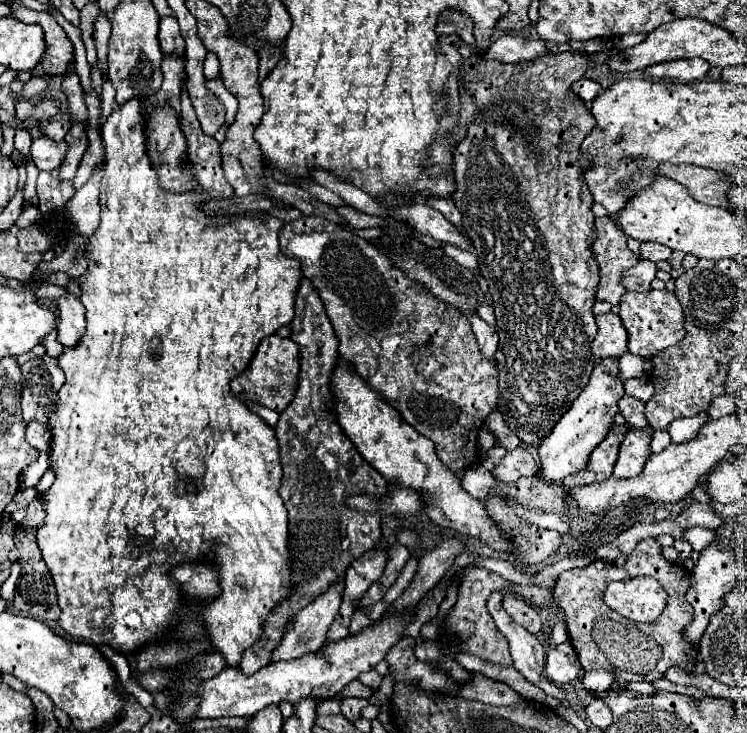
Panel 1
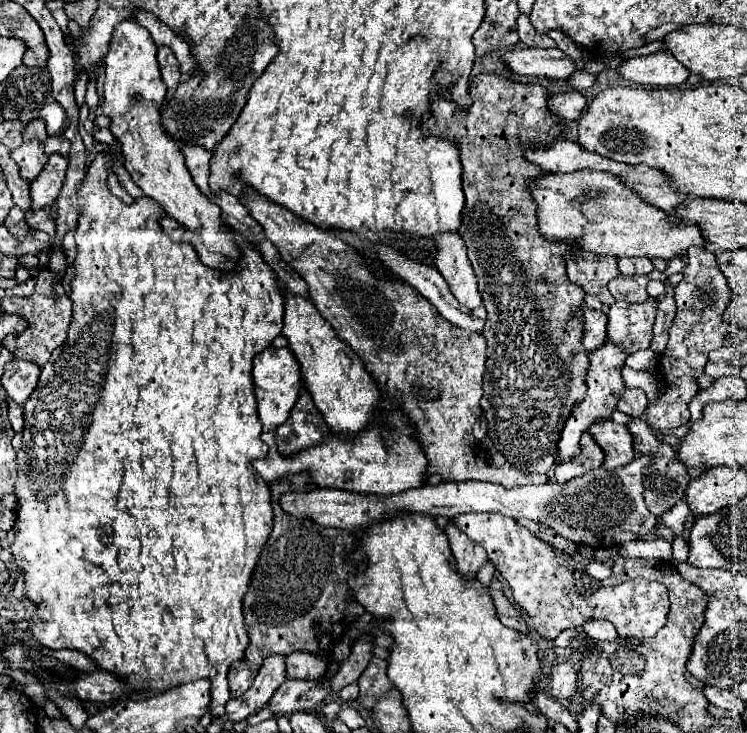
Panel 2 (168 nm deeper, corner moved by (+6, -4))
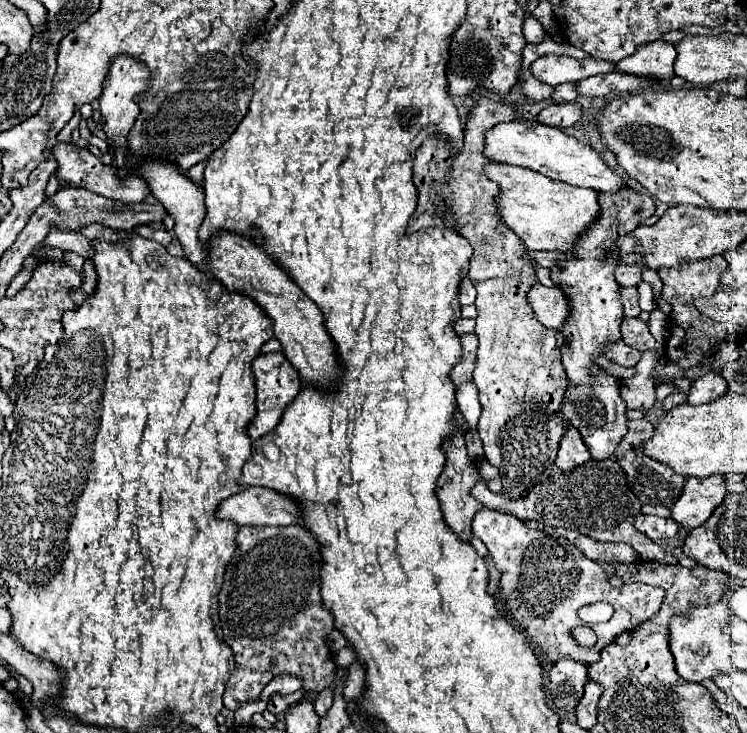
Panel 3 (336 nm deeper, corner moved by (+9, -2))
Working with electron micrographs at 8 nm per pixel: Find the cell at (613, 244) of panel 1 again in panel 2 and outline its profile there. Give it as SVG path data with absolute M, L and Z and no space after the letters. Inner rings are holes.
M574 248L572 258L566 262L566 270L570 282L582 286L586 294L594 294L606 306L614 304L614 296L606 284L620 274L616 256L600 256Z

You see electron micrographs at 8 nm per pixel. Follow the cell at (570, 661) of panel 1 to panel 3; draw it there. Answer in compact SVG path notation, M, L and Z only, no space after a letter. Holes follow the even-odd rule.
M559 660L549 670L547 698L559 710L575 710L583 698L583 686L587 682L587 664L577 660Z

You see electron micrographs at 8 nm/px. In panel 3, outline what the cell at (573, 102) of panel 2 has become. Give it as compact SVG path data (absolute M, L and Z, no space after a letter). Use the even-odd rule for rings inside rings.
M549 104L539 112L537 120L547 126L567 128L581 120L581 106L579 104Z

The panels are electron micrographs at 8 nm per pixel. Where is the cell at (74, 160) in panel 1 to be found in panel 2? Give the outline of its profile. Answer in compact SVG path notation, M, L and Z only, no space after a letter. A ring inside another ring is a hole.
M50 154L46 168L42 174L32 182L30 186L30 196L32 196L32 208L44 208L50 206L66 178L66 168L68 168L68 158L62 154Z

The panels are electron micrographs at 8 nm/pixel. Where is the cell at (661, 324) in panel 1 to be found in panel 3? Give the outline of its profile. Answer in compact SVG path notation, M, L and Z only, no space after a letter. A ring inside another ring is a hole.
M635 318L635 320L623 320L623 324L621 324L621 334L623 334L623 340L625 340L631 348L635 348L635 350L639 350L639 352L651 350L651 352L657 352L659 356L665 354L665 346L659 344L659 342L649 334L647 324L641 322L639 318Z

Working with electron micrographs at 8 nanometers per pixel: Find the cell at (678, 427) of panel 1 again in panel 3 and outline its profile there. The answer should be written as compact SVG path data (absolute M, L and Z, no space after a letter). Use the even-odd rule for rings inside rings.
M709 372L697 380L691 382L691 388L687 392L689 404L707 404L711 400L717 400L727 392L727 382L721 374Z

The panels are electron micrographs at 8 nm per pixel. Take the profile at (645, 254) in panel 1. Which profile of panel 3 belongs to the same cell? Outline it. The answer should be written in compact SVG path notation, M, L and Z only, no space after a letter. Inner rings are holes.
M619 264L615 270L615 280L619 286L637 286L641 282L643 268L639 264Z

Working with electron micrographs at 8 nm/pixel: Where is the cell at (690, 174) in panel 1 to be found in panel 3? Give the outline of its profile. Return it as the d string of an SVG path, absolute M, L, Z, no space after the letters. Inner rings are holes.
M511 120L511 122L501 122L493 126L485 134L483 154L491 162L523 166L551 180L561 180L571 186L593 188L597 192L611 192L625 186L623 178L617 176L595 150L591 150L587 144L579 142L577 138L567 136L559 128L545 126L537 120Z

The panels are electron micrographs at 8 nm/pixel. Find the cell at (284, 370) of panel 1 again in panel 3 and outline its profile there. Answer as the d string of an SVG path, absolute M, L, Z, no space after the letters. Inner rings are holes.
M273 352L273 354L259 354L253 364L251 364L251 370L253 370L253 378L255 378L255 388L257 388L257 398L255 398L255 404L257 404L257 414L255 418L249 422L247 426L247 436L251 440L257 440L261 436L265 436L267 432L271 432L277 422L279 422L279 416L283 416L283 410L291 404L291 400L299 394L301 390L301 380L299 380L299 372L287 362L285 354L283 352Z

